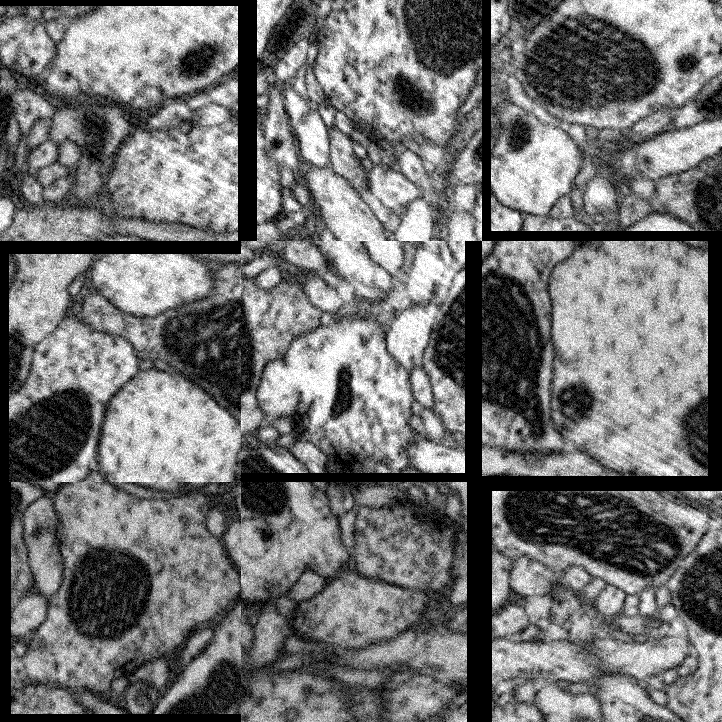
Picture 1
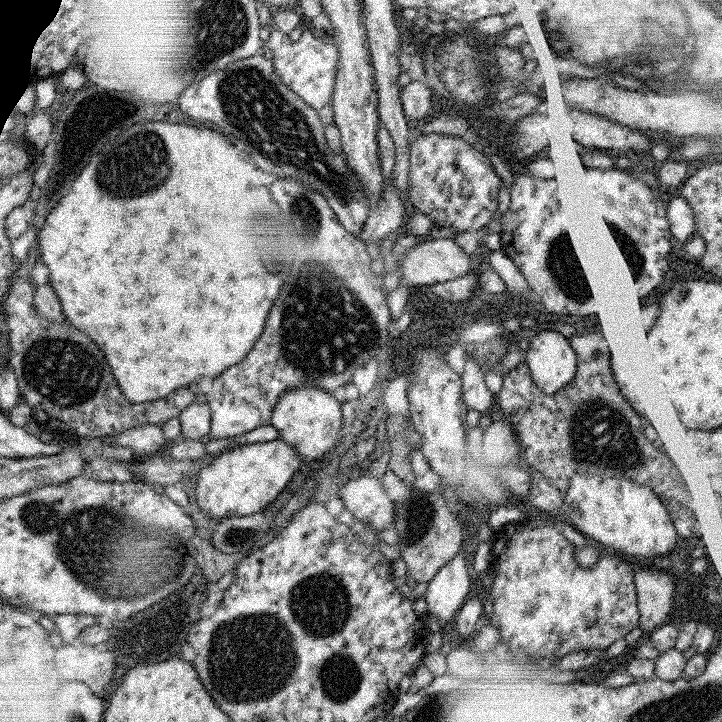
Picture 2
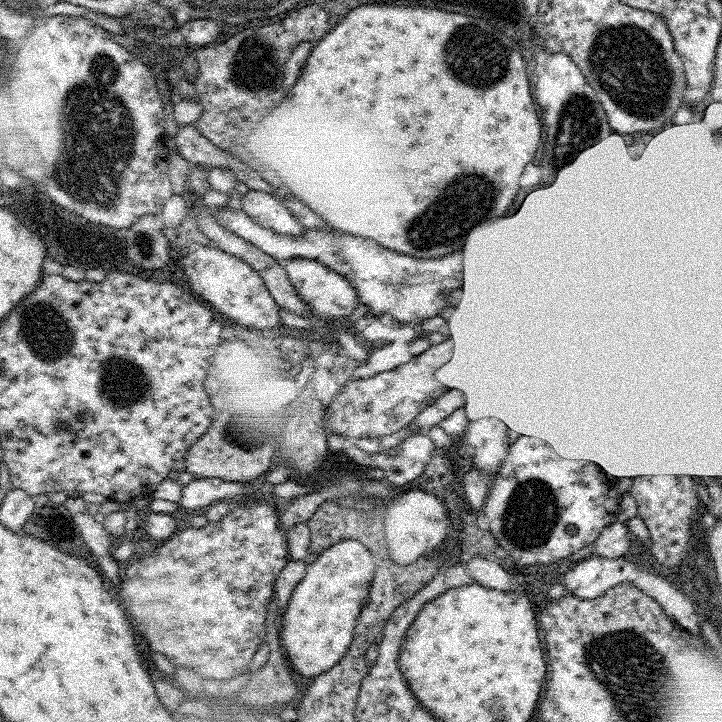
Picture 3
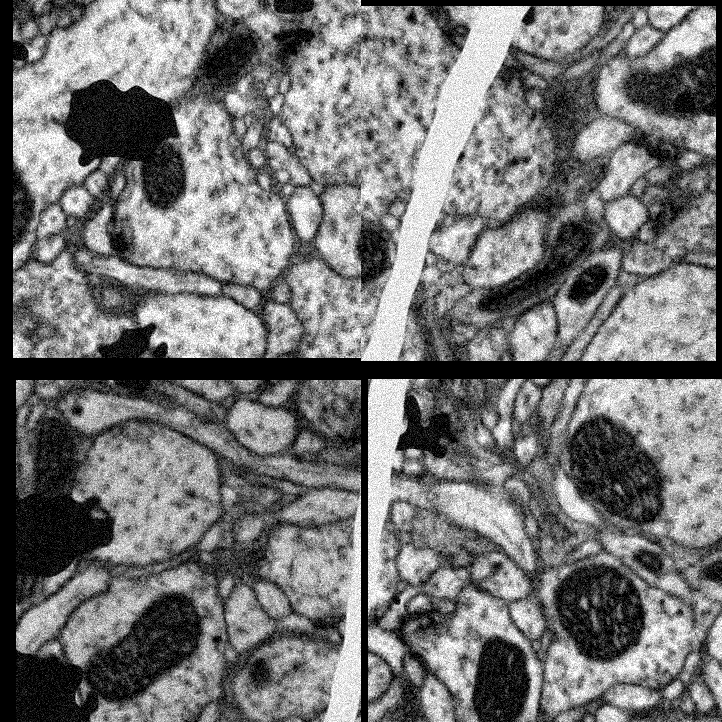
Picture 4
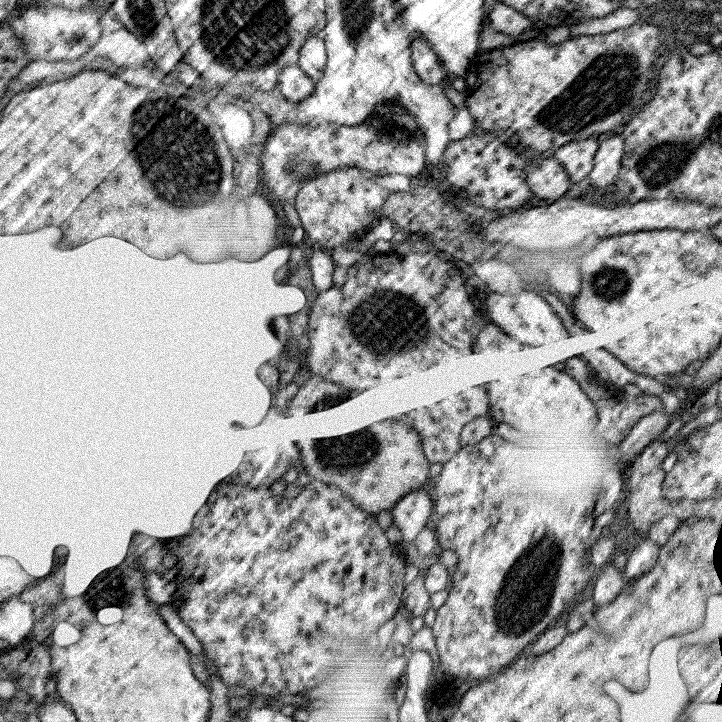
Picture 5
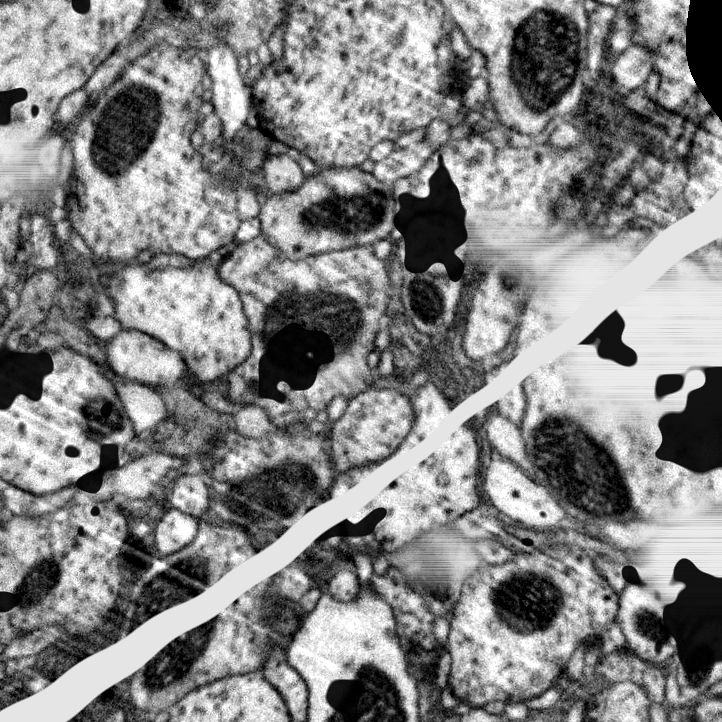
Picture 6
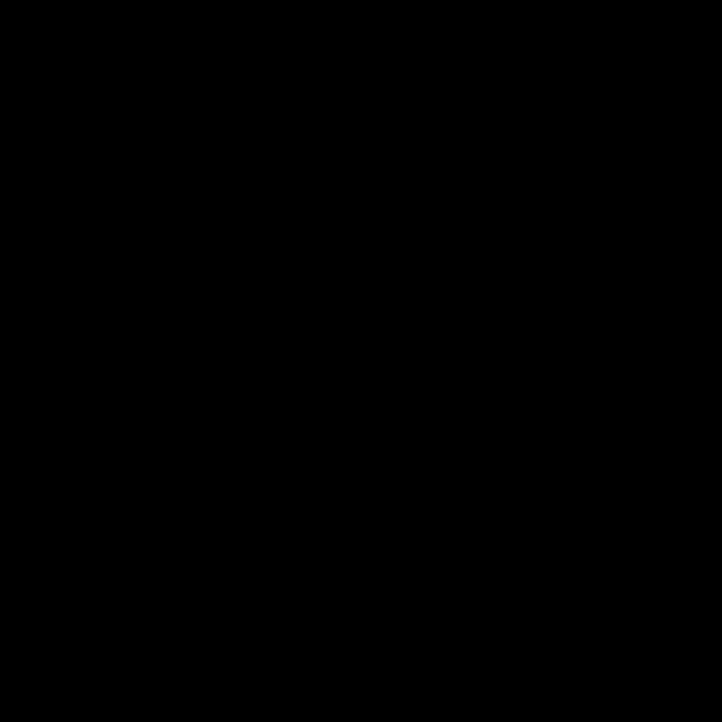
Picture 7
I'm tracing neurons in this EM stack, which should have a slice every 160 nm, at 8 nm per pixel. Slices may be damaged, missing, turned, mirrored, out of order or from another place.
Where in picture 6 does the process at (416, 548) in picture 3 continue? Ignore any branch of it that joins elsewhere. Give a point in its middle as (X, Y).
(133, 357)

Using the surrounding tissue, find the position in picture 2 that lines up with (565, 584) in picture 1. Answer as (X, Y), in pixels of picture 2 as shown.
(349, 101)

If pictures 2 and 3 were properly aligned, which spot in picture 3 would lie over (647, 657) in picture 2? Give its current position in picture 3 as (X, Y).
(184, 712)

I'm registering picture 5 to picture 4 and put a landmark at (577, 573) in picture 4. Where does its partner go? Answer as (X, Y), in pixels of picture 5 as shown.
(256, 75)

